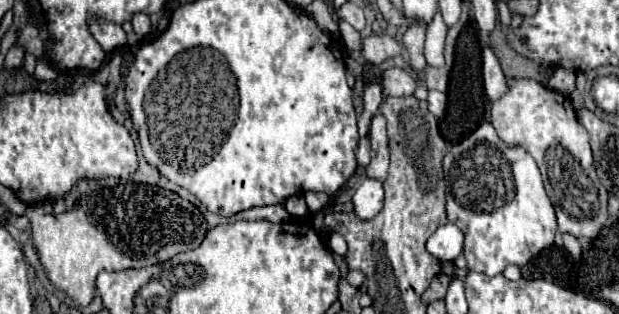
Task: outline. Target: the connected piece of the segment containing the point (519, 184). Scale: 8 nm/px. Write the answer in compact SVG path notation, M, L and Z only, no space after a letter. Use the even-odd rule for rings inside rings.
M483 121L467 139L453 145L443 157L443 175L447 183L447 221L455 223L465 235L463 255L467 259L467 269L499 275L507 265L527 265L535 255L553 245L557 233L557 219L551 207L551 201L545 193L541 173L537 169L535 159L523 147L509 147L499 139L495 127L489 121Z

